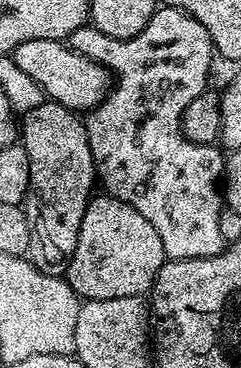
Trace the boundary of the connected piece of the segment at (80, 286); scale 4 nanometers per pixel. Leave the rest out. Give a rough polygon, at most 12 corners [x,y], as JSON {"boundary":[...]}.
{"boundary":[[87,202],[65,280],[83,301],[150,294],[165,260],[137,207]]}

